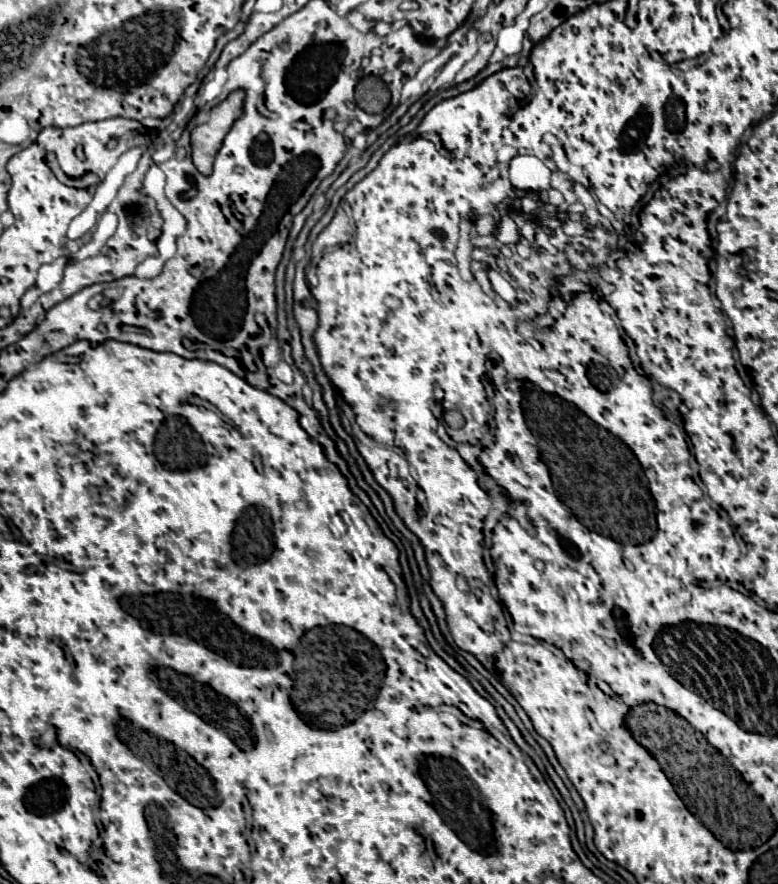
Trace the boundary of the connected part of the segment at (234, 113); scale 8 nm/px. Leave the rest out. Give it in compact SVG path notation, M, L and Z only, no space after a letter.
M233 91L225 101L211 109L209 121L197 125L191 131L191 149L193 149L193 165L201 175L211 175L213 159L221 149L221 143L233 123L243 115L243 99L245 91Z

